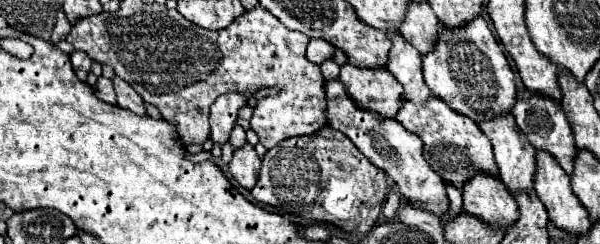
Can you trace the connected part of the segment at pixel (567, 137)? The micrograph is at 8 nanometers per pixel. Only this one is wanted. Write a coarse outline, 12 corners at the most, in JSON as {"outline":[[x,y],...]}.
{"outline":[[518,92],[510,114],[568,174],[576,144],[560,102]]}

